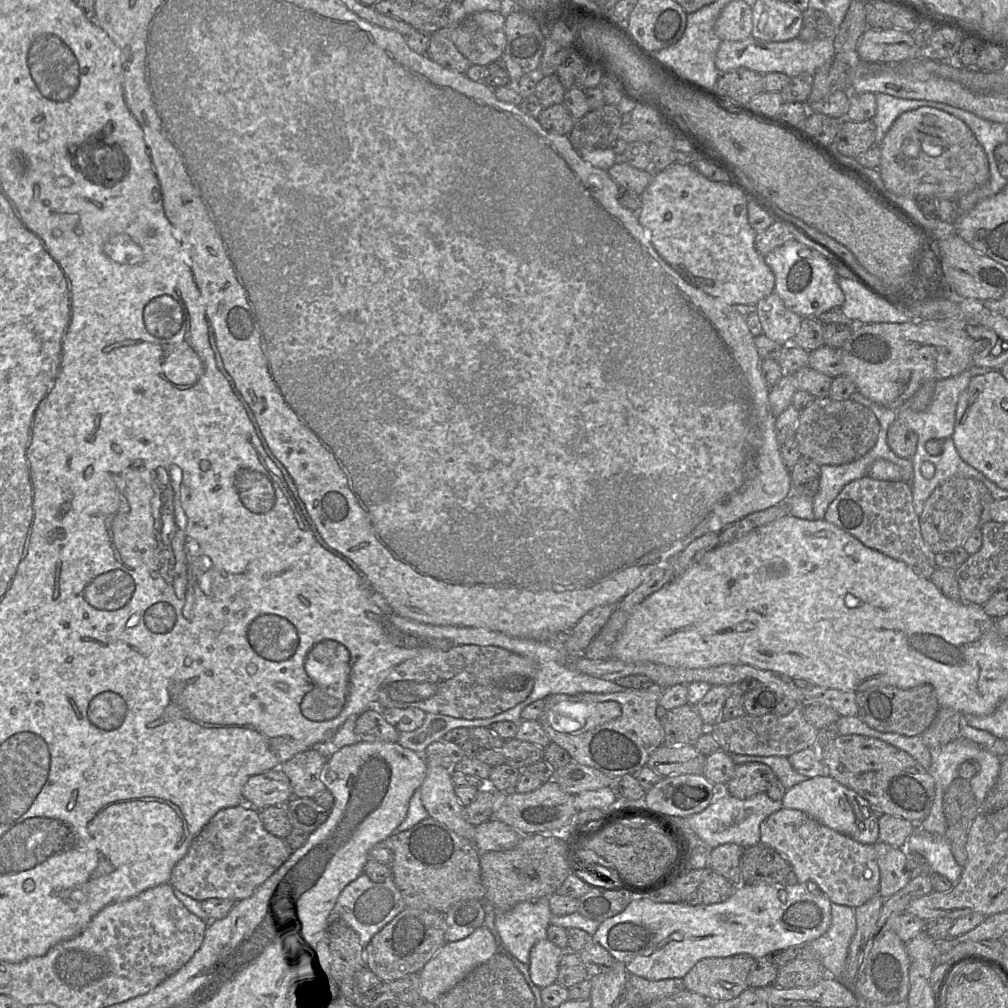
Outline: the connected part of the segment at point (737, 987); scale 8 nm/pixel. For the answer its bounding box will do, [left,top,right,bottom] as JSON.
[682,954,756,1002]

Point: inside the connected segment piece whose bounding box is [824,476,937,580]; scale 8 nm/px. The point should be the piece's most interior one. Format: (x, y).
(880, 514)

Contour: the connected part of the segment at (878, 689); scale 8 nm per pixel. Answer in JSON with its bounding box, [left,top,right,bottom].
[855,684,940,736]

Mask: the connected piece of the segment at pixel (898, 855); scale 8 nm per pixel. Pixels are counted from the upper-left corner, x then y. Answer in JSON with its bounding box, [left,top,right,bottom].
[874,841,910,900]

